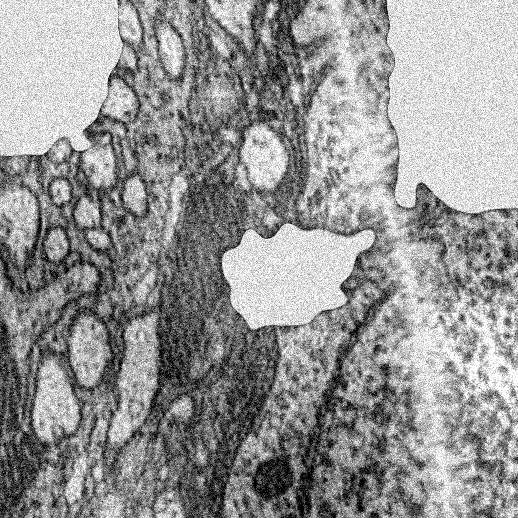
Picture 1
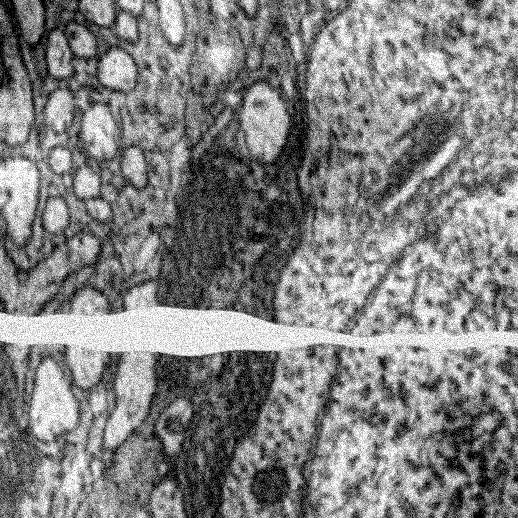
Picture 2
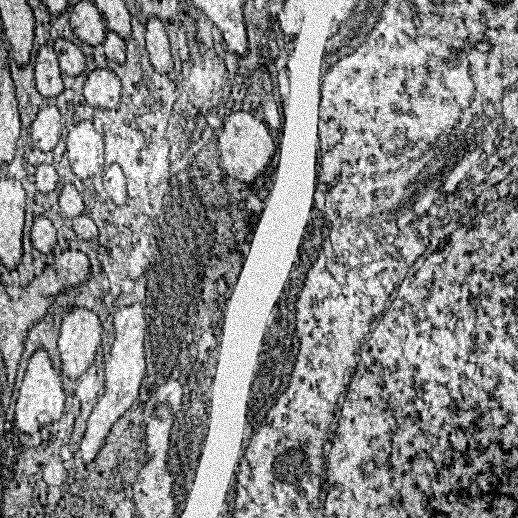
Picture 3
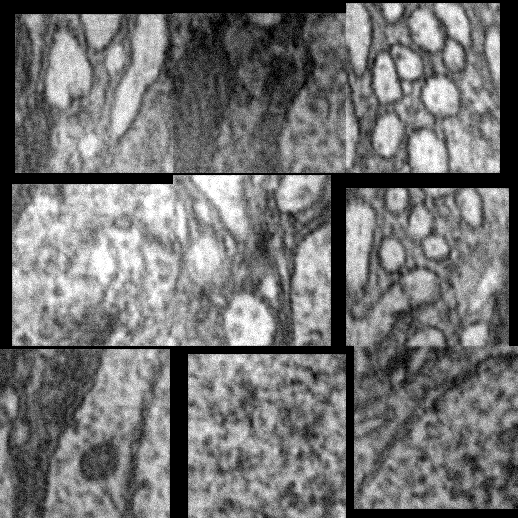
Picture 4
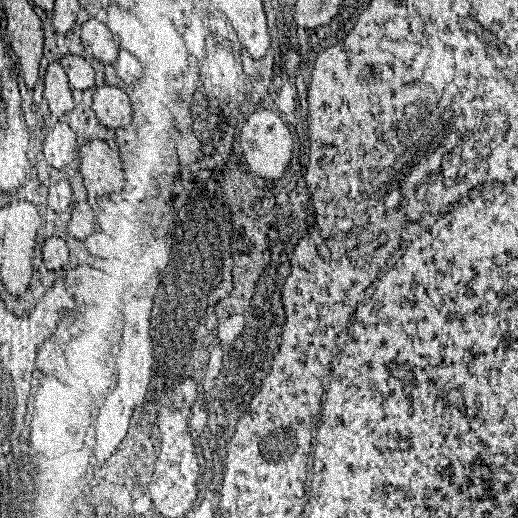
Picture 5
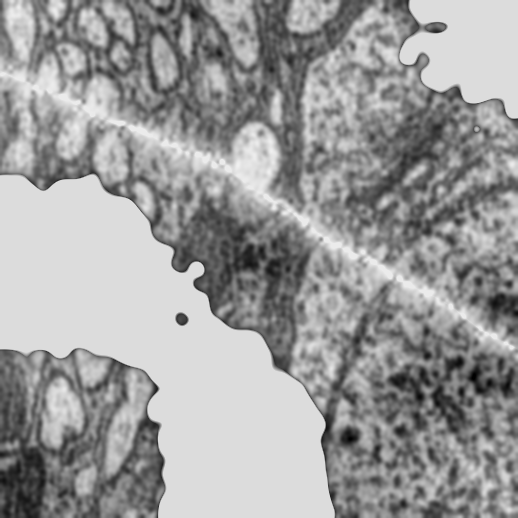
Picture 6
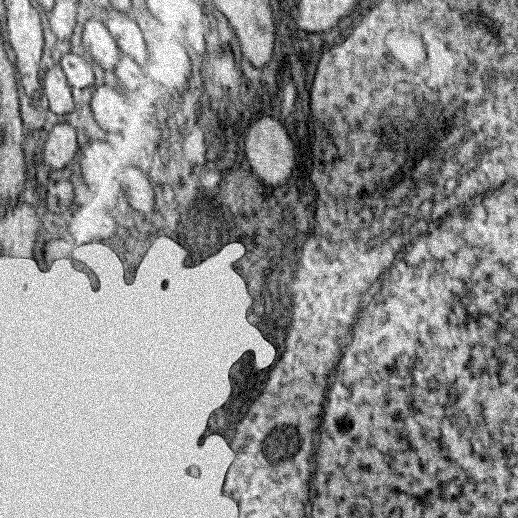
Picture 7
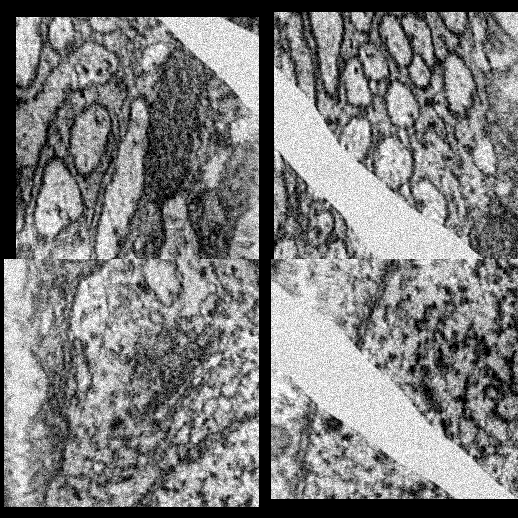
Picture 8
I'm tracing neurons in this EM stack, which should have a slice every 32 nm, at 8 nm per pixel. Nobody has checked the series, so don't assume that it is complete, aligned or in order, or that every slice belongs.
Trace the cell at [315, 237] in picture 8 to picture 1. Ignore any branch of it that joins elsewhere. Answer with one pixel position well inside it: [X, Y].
[61, 189]

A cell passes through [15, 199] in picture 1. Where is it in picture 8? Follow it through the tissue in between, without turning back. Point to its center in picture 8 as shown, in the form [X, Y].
[21, 44]

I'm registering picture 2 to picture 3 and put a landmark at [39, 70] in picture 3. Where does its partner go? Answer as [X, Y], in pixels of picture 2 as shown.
[50, 55]

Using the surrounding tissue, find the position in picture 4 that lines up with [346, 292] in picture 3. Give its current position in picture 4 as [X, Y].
[327, 128]

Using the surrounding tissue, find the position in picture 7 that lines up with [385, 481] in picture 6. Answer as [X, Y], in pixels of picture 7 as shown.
[380, 468]

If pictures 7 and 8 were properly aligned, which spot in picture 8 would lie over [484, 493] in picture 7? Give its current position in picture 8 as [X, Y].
[504, 457]

